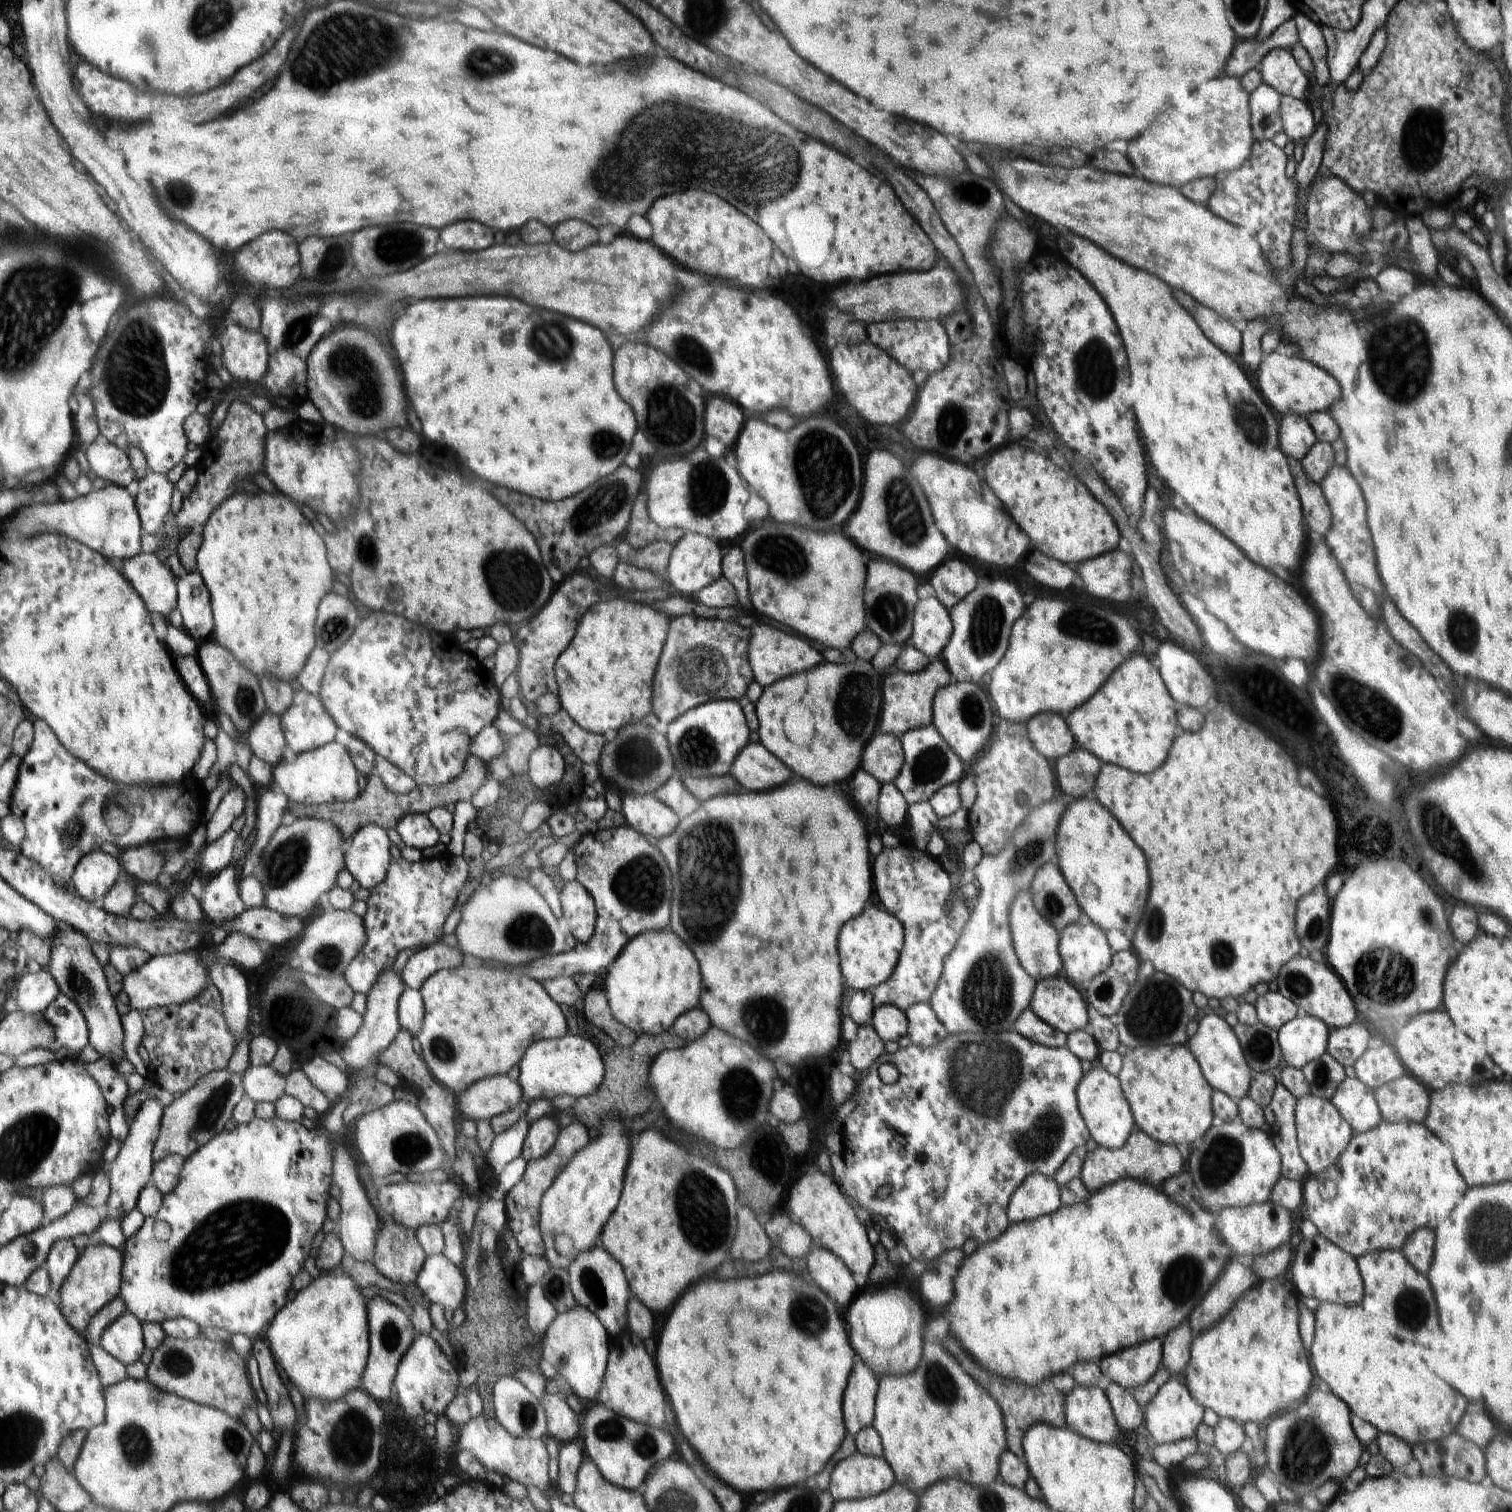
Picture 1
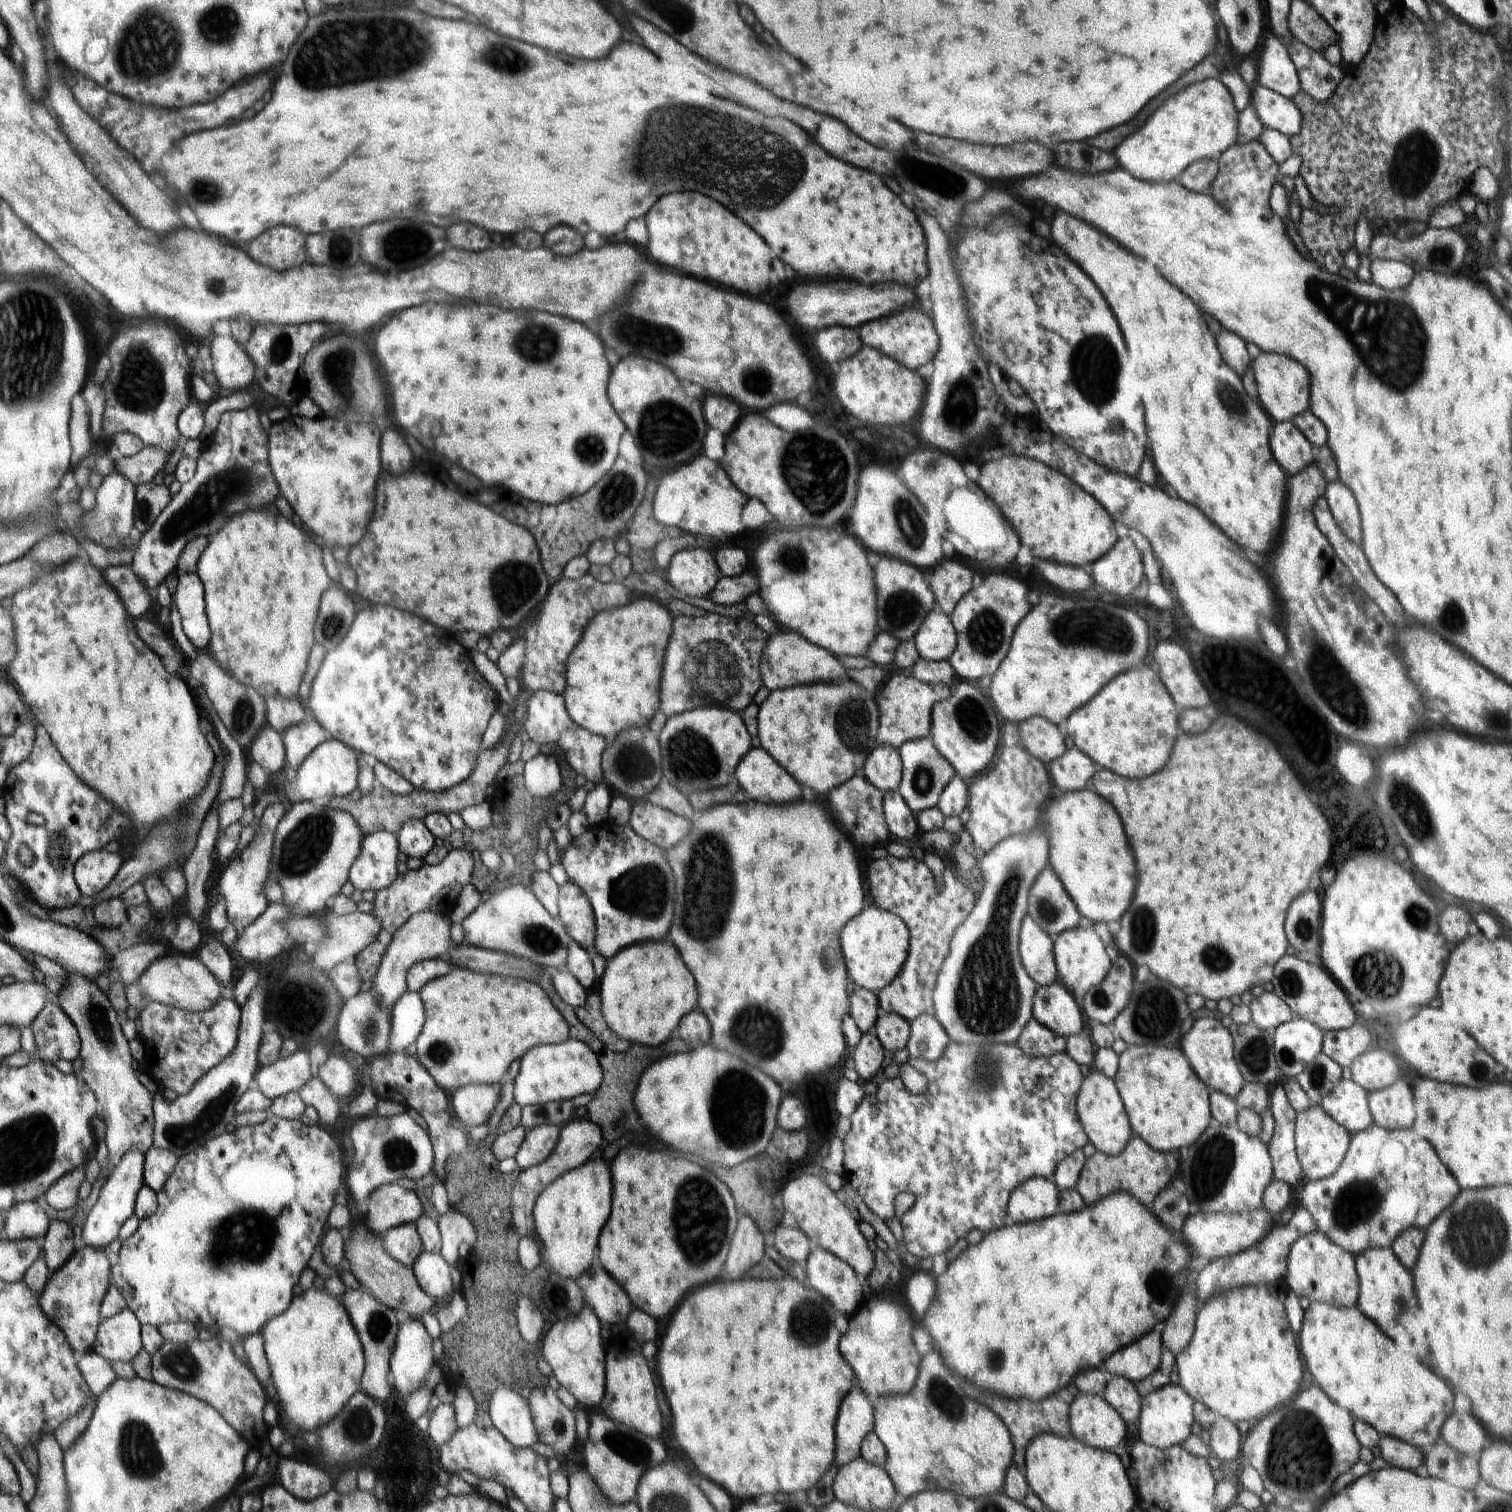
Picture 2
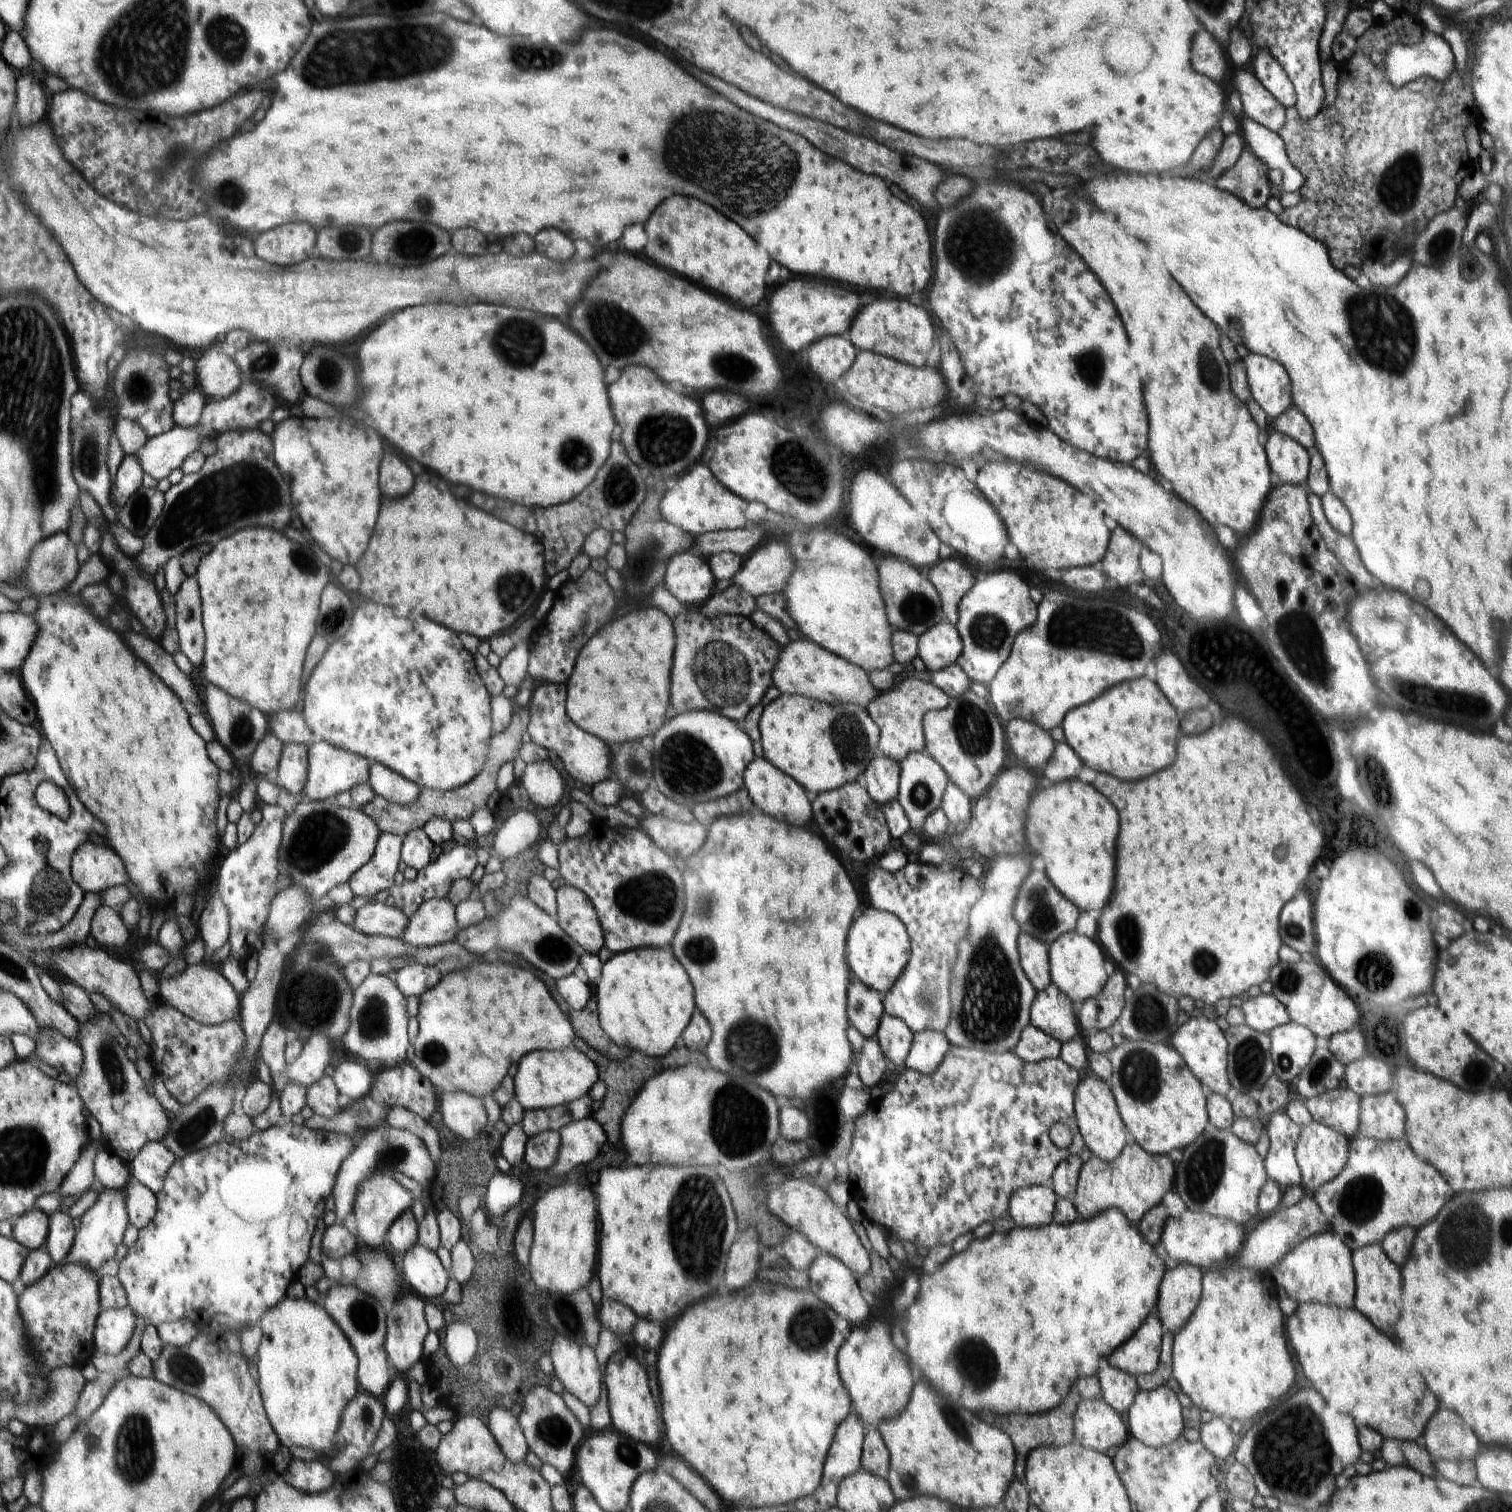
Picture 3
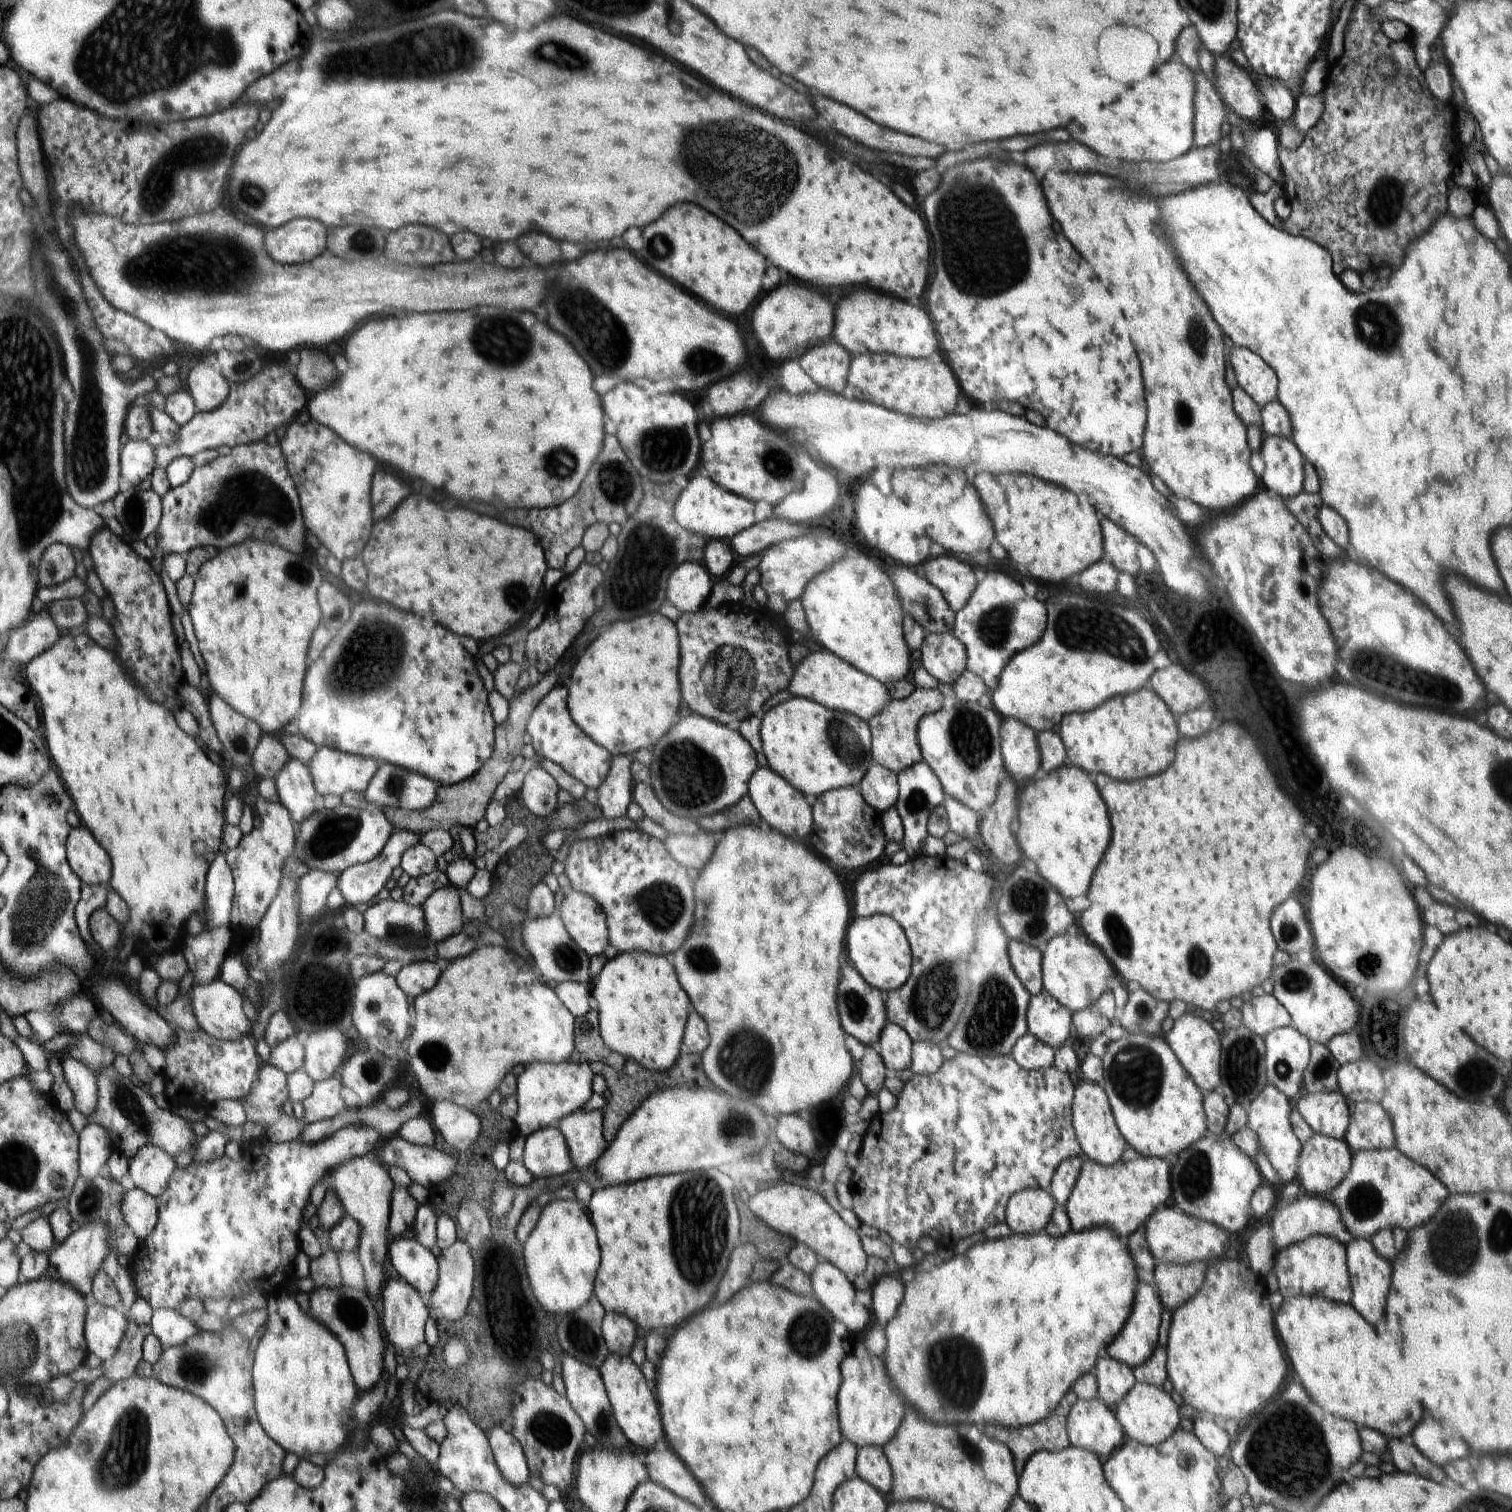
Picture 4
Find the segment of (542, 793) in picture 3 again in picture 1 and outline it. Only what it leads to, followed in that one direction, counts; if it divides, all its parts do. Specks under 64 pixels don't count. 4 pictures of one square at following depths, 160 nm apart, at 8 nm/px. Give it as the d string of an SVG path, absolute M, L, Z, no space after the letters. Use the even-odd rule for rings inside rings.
M550 745L536 747L529 756L528 774L538 788L546 788L562 780L564 760L560 752Z

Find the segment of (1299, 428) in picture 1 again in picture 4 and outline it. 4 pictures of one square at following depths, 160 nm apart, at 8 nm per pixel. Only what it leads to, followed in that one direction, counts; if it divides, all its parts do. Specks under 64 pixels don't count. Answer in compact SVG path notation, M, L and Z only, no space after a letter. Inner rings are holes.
M1268 436L1262 443L1264 468L1261 487L1278 497L1292 498L1303 491L1303 454L1288 436Z

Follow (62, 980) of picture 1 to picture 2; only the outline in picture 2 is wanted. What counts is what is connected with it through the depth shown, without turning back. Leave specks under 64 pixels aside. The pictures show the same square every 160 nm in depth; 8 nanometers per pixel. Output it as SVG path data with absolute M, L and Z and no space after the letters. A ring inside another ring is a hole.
M72 973L71 985L59 997L54 998L74 1020L83 1038L83 1066L80 1075L96 1091L103 1108L107 1125L105 1141L109 1144L112 1160L108 1169L110 1175L131 1149L145 1153L152 1146L152 1128L156 1124L155 1118L152 1118L152 1098L132 1070L132 1056L118 1024L118 1011L112 1006L113 1002L110 1002L108 994L100 990L96 980L80 973Z

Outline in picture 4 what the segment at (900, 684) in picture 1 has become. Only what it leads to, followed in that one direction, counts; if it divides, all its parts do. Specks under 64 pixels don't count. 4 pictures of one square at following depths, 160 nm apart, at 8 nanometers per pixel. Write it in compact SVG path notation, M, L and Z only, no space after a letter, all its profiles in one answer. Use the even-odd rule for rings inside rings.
M917 686L908 698L892 698L889 704L886 704L886 707L869 721L873 732L873 761L896 773L921 762L922 752L921 746L918 745L917 728L926 715L941 711L943 700L944 696L940 690Z

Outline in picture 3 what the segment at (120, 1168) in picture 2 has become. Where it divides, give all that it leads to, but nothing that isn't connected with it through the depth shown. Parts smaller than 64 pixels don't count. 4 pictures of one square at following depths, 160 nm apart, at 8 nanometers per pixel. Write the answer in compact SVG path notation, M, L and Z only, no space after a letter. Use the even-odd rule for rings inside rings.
M105 1189L101 1193L96 1206L93 1206L82 1218L82 1224L77 1230L77 1237L66 1262L86 1265L98 1276L106 1263L117 1259L118 1247L124 1243L125 1231L129 1226L129 1215L125 1209L124 1191Z

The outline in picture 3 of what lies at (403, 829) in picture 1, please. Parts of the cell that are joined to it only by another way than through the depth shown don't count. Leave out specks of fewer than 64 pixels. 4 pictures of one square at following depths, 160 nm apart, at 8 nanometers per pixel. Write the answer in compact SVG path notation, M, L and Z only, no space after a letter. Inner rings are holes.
M424 829L410 831L408 835L403 837L403 845L401 848L401 859L414 870L422 871L432 862L432 848L434 842L424 832Z

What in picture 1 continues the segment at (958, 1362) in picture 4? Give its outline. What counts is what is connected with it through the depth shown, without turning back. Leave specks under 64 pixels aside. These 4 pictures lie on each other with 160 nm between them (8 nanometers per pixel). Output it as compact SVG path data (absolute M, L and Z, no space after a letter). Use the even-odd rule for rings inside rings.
M1130 1177L1117 1180L1095 1193L1090 1193L1083 1203L1069 1207L1061 1206L1052 1215L1044 1215L1040 1219L1013 1224L1000 1238L981 1244L973 1253L964 1257L953 1278L954 1296L945 1308L945 1316L948 1317L951 1335L984 1370L1000 1378L1031 1387L1038 1387L1043 1381L1054 1375L1070 1372L1077 1362L1096 1363L1103 1356L1120 1352L1144 1341L1163 1338L1167 1331L1176 1328L1184 1319L1188 1318L1195 1304L1199 1303L1199 1300L1209 1291L1212 1283L1221 1275L1226 1260L1230 1260L1229 1256L1226 1258L1220 1252L1220 1244L1224 1248L1225 1245L1223 1240L1218 1240L1218 1236L1214 1236L1214 1230L1210 1226L1204 1228L1204 1226L1196 1224L1192 1220L1191 1212L1186 1212L1183 1208L1176 1206L1176 1203L1163 1193L1163 1190L1158 1190L1151 1184ZM1120 1302L1126 1302L1126 1306L1122 1306L1122 1308L1128 1312L1128 1314L1124 1314L1124 1316L1128 1316L1128 1328L1130 1330L1134 1328L1138 1332L1124 1332L1124 1330L1120 1332Z

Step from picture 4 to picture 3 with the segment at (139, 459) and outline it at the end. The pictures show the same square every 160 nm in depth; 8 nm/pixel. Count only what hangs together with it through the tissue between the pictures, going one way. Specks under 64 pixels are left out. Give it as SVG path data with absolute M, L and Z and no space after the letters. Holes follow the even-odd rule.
M138 454L125 455L115 477L113 496L117 508L122 507L126 500L130 498L130 495L142 486L143 473Z

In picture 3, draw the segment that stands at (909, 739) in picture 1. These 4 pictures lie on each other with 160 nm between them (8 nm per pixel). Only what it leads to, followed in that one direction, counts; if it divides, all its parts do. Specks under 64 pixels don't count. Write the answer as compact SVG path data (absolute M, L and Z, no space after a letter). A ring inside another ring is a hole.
M926 750L910 753L906 759L899 762L899 767L901 771L896 800L905 810L906 816L909 817L912 830L919 835L925 826L925 820L937 808L941 808L942 799L949 786L949 776L942 765L935 761Z

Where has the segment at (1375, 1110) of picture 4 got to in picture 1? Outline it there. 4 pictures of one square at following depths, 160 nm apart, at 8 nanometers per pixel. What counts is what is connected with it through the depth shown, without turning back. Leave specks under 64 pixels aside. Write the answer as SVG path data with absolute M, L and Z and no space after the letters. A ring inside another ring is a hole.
M1406 1073L1375 1089L1375 1099L1383 1120L1391 1123L1422 1124L1429 1107L1429 1095L1424 1085Z

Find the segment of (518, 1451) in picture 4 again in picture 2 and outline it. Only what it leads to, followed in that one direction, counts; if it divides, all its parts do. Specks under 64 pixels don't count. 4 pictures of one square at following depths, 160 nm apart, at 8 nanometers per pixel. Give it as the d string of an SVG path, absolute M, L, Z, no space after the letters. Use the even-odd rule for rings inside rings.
M511 1388L492 1391L488 1414L493 1426L516 1448L530 1449L538 1435L528 1401Z

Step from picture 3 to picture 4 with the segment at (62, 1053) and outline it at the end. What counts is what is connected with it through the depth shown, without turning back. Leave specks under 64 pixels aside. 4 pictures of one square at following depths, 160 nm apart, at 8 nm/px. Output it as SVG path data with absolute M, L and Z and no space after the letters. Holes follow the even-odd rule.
M65 1054L63 1068L66 1080L76 1094L76 1109L93 1121L94 1108L99 1102L99 1081L97 1074L91 1071L90 1066Z

